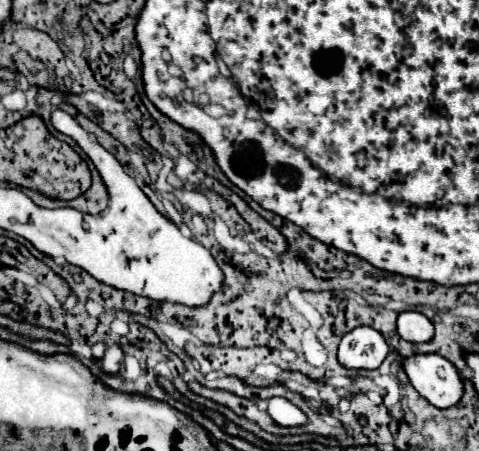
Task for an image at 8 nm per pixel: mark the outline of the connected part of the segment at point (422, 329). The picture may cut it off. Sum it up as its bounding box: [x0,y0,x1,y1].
[396,312,434,342]

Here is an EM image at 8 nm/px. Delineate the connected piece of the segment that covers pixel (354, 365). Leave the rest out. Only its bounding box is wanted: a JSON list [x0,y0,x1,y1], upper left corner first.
[338,326,390,370]

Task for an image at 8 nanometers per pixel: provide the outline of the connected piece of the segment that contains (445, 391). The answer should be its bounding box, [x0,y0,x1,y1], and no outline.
[402,354,462,408]

